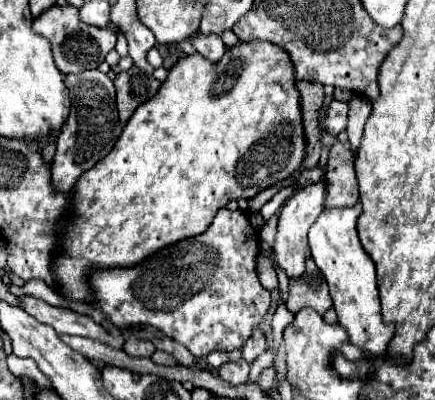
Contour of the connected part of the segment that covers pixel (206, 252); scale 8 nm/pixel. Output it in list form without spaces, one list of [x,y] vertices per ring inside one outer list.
[[[220,209],[216,219],[212,221],[210,229],[206,233],[202,233],[200,237],[192,237],[190,241],[180,241],[180,245],[174,245],[174,255],[172,251],[168,251],[168,257],[174,257],[172,265],[168,265],[166,269],[162,269],[162,253],[156,253],[156,257],[148,257],[148,261],[144,261],[144,265],[136,265],[136,269],[112,269],[112,273],[92,273],[92,289],[96,289],[96,297],[100,297],[100,305],[94,305],[98,309],[102,309],[108,319],[118,325],[120,329],[128,327],[128,325],[152,325],[156,327],[158,331],[162,331],[166,337],[182,343],[192,355],[196,357],[206,357],[210,351],[232,351],[232,349],[238,349],[244,345],[244,341],[252,335],[254,327],[260,325],[260,321],[264,319],[264,315],[268,313],[270,309],[270,291],[262,287],[262,283],[258,281],[258,275],[256,275],[256,257],[258,257],[258,235],[256,231],[252,229],[250,225],[250,219],[244,211],[228,211],[228,209]]]

